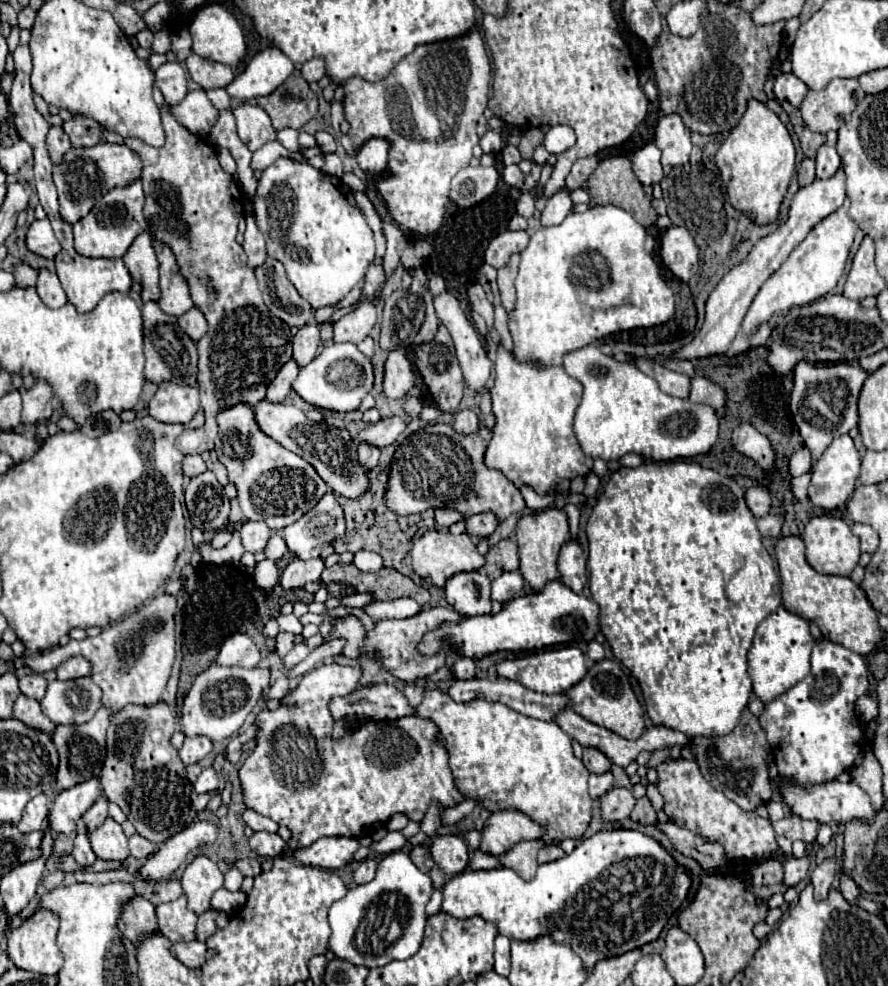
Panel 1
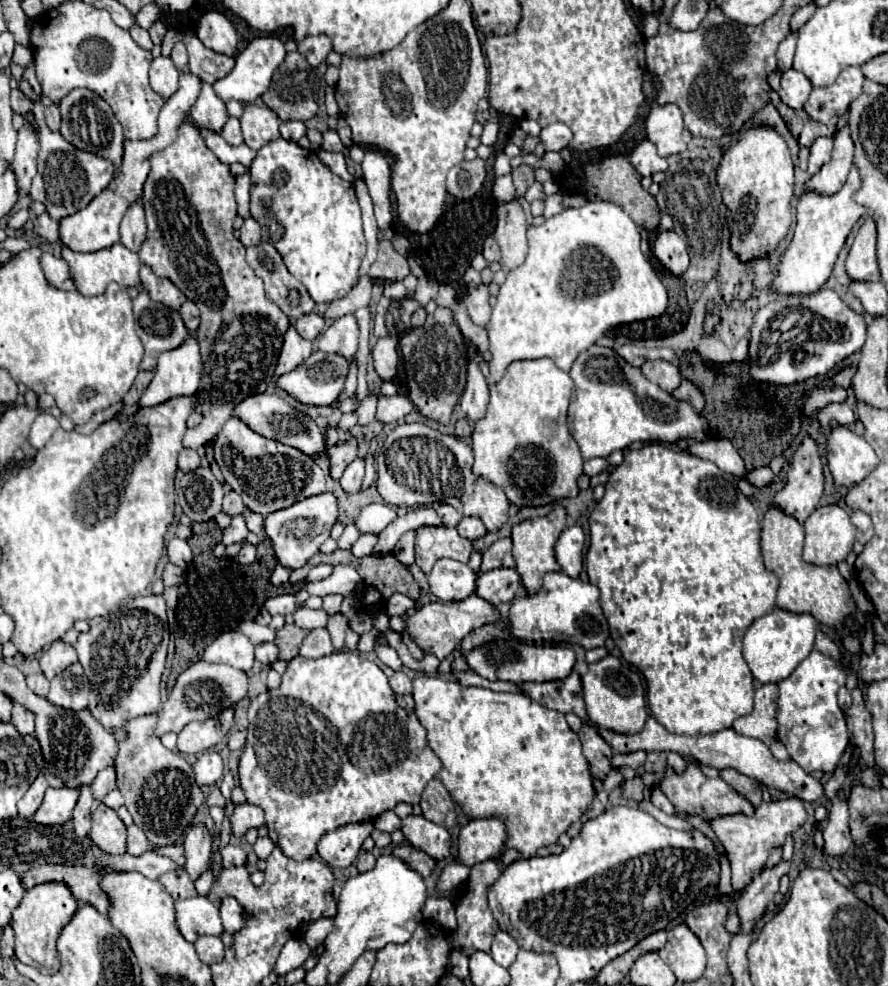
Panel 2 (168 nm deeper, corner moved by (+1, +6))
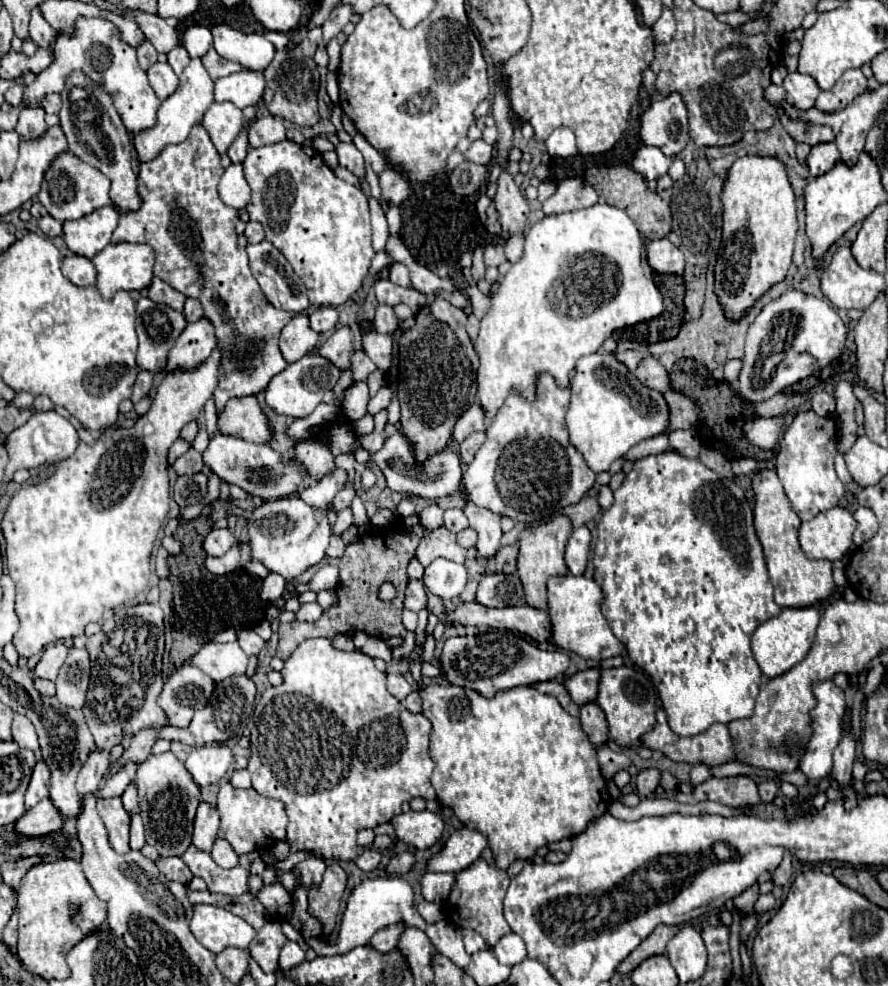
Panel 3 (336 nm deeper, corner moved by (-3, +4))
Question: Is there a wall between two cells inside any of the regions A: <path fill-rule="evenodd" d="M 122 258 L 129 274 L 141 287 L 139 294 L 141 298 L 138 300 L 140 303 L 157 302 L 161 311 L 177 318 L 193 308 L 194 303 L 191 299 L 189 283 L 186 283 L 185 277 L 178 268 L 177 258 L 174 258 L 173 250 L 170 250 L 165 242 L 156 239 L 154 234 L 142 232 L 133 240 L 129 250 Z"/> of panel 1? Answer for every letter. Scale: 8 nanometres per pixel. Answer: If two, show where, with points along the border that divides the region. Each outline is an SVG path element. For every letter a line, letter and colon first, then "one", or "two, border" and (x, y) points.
A: two, border (151, 233), (152, 248), (155, 251), (158, 263), (157, 272), (160, 296), (157, 301)

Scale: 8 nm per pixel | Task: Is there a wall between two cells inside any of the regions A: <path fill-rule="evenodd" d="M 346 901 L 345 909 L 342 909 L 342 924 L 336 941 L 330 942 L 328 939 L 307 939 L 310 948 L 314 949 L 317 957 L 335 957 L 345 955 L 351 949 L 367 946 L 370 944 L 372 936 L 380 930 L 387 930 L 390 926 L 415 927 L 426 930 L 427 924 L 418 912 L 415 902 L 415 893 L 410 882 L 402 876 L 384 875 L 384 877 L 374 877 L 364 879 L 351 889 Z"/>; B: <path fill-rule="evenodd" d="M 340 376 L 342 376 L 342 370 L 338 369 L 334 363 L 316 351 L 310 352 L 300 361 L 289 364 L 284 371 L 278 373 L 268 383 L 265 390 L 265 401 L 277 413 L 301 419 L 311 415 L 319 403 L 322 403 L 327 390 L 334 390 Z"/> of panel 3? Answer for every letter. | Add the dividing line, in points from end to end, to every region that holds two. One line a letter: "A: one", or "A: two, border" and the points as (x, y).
A: one
B: one

